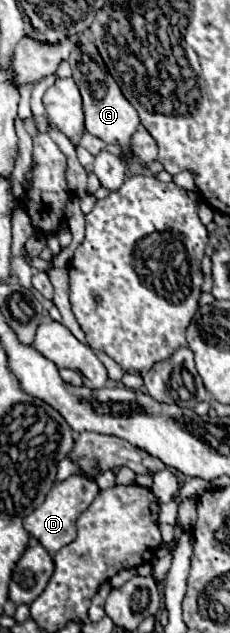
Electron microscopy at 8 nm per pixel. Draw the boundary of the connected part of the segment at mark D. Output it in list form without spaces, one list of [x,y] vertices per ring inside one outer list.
[[[72,474],[70,478],[56,482],[46,494],[42,506],[38,506],[30,516],[24,518],[24,528],[54,556],[62,546],[76,538],[76,520],[92,504],[98,494],[98,484],[90,482],[84,474]]]

